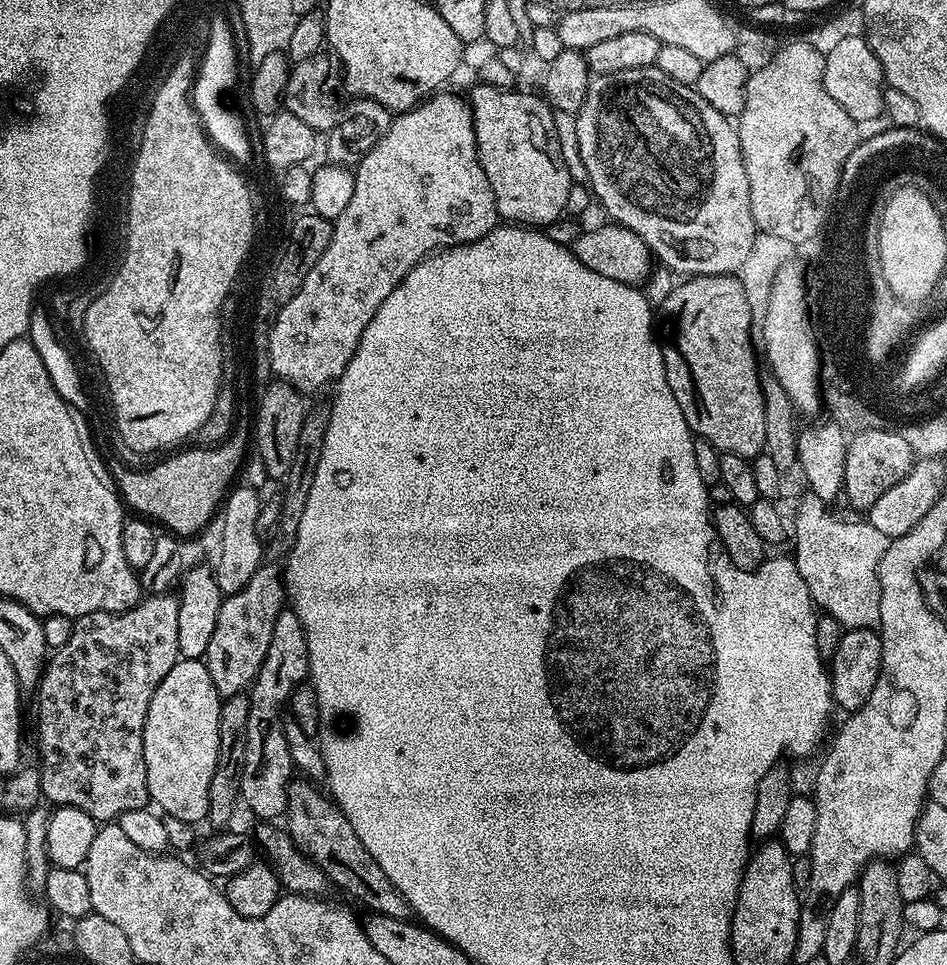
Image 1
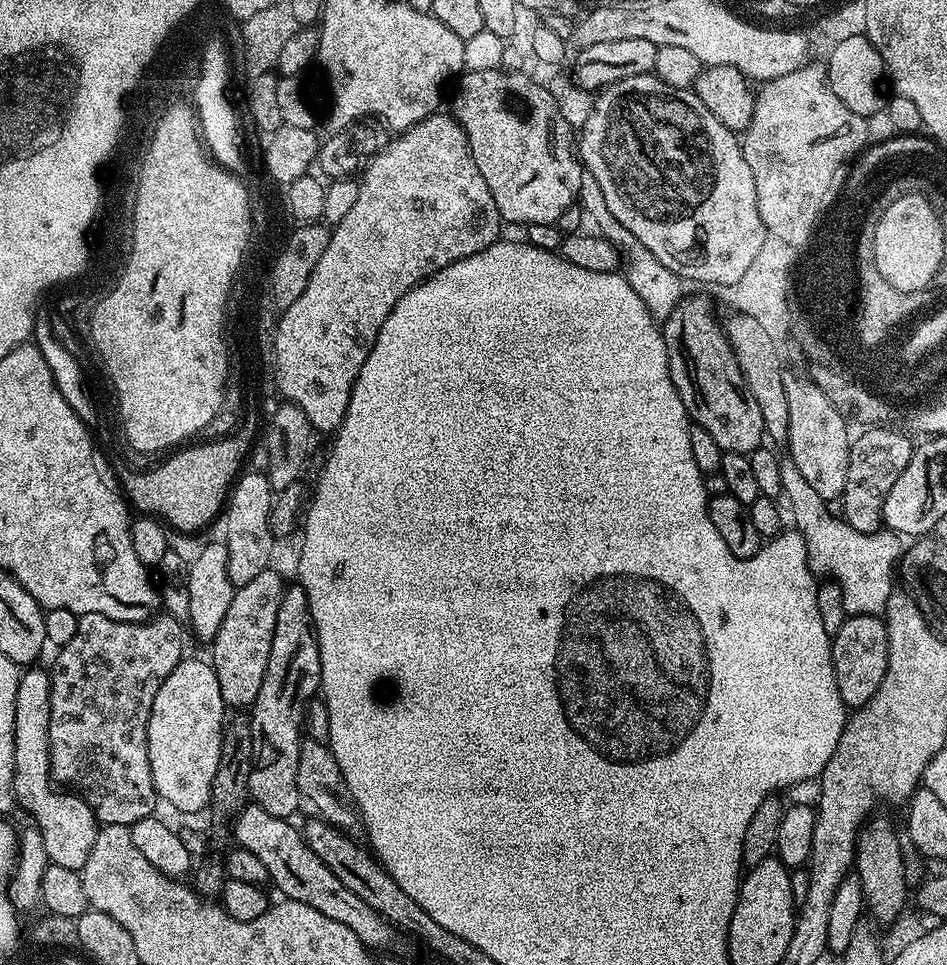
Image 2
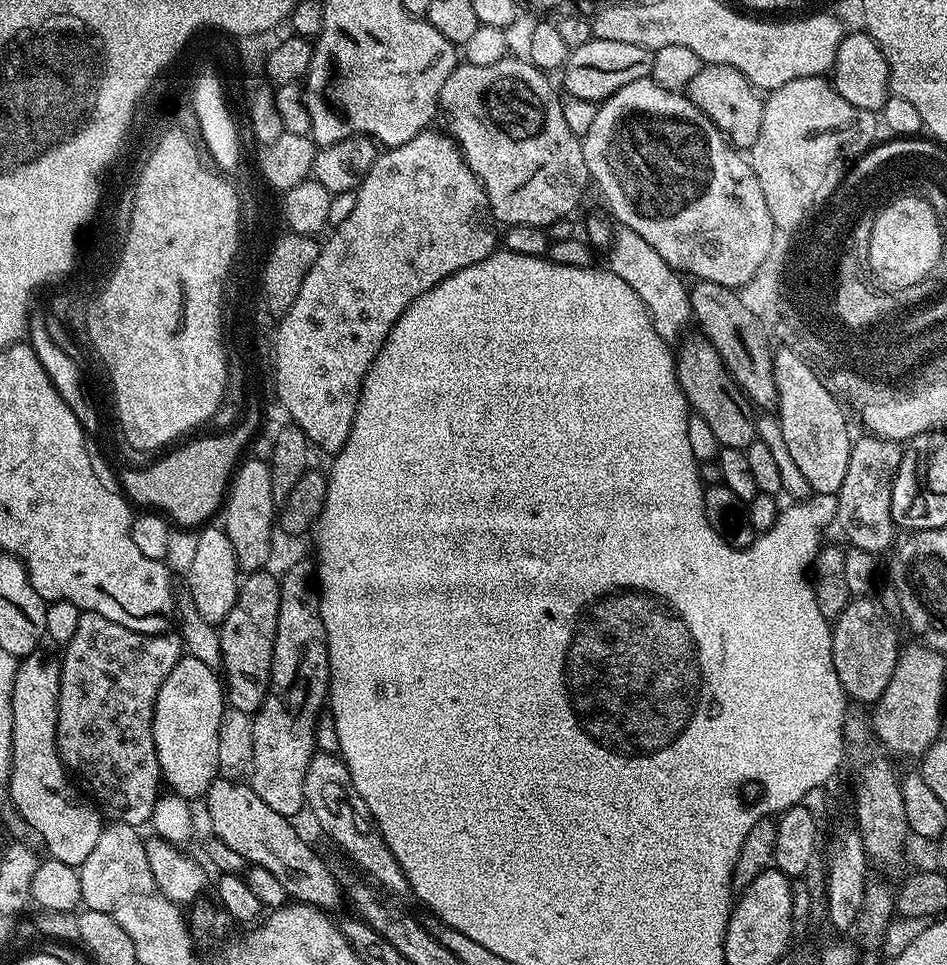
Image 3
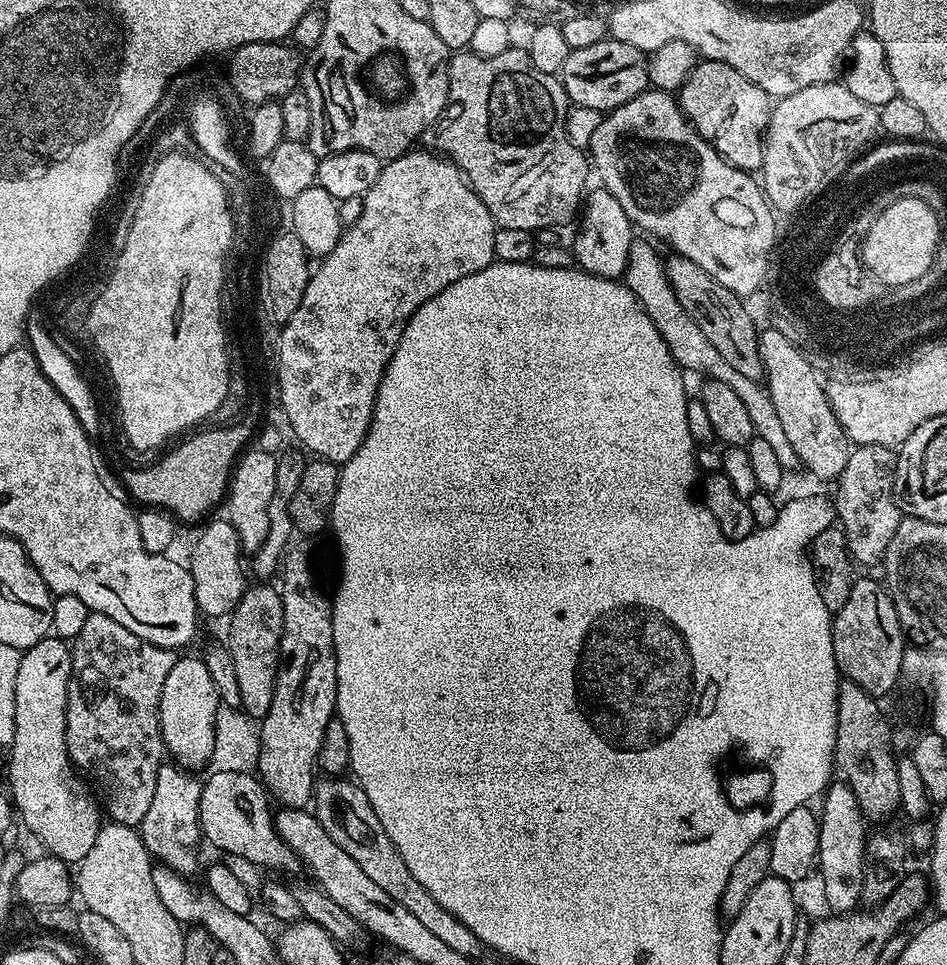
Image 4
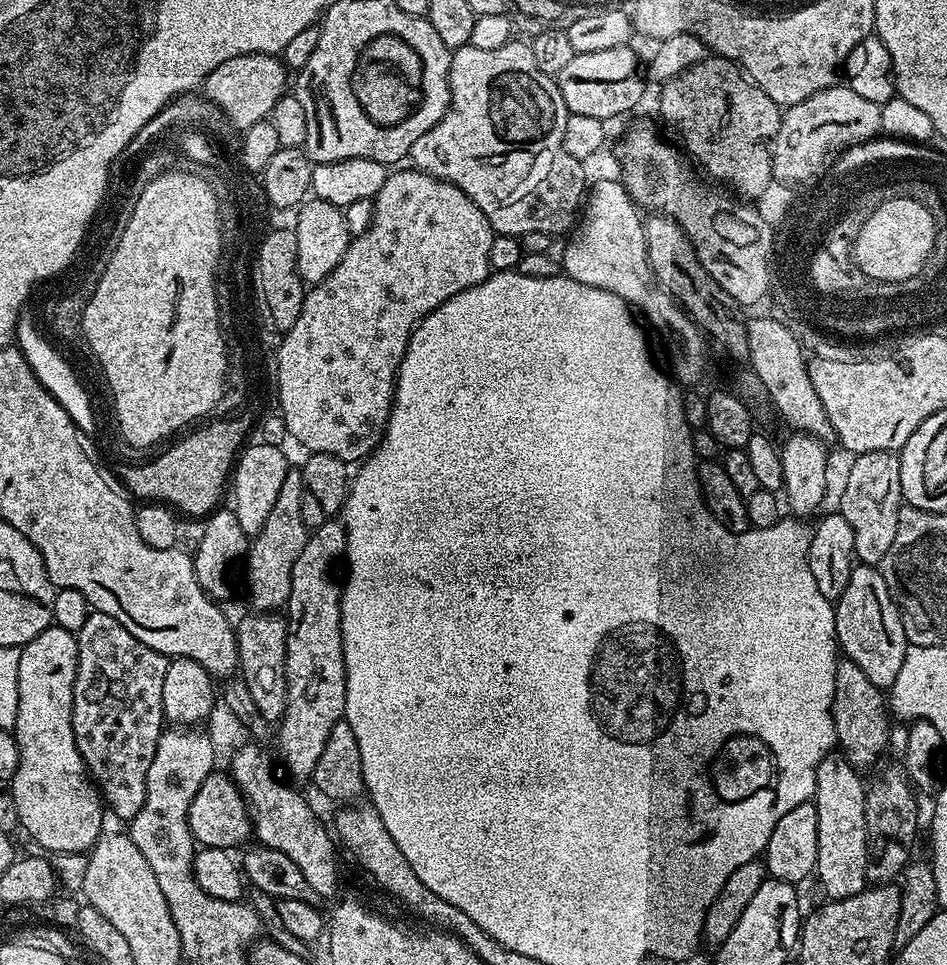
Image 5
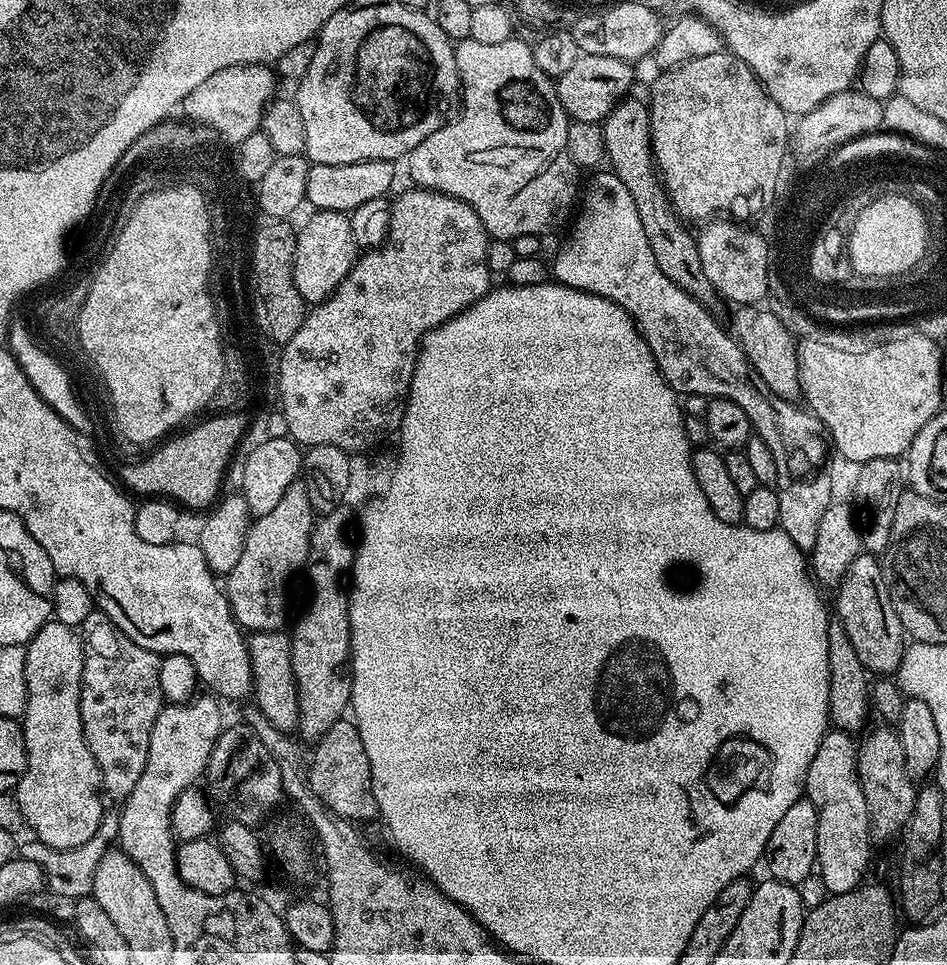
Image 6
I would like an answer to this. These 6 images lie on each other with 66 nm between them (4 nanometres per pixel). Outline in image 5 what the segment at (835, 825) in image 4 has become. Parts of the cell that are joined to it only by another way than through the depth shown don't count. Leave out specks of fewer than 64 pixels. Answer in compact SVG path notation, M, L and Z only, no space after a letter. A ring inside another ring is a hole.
M829 754L822 758L822 762L816 771L816 795L814 803L816 805L816 813L818 814L818 858L816 859L815 879L820 879L820 888L825 892L828 900L841 900L847 896L853 896L859 892L863 892L868 880L868 851L866 850L866 806L864 805L864 794L866 791L865 781L860 781L861 773L850 763L843 754Z

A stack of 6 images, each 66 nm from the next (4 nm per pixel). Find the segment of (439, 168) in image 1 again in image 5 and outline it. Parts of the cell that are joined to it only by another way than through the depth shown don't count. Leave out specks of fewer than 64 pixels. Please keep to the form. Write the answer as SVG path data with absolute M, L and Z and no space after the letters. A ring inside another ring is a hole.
M411 166L404 167L389 171L386 182L372 200L370 226L361 236L355 237L349 243L342 262L338 262L338 266L334 266L334 270L321 284L309 287L305 291L298 322L294 322L294 326L290 326L290 330L284 334L280 349L277 351L277 376L280 383L276 388L275 399L280 400L278 415L284 419L288 436L296 439L302 447L308 448L309 453L334 454L334 458L345 462L353 462L352 460L360 462L371 456L372 451L384 436L388 425L388 419L392 413L392 402L396 395L396 374L400 370L400 363L408 349L408 339L412 336L417 324L422 318L426 318L426 314L430 314L435 308L442 306L442 302L454 298L454 294L458 294L470 286L478 286L490 275L488 263L490 262L490 242L494 233L486 214L482 214L482 210L478 210L478 206L474 206L472 199L466 194L462 194L462 190L458 190L458 186L434 178L425 172L419 172Z

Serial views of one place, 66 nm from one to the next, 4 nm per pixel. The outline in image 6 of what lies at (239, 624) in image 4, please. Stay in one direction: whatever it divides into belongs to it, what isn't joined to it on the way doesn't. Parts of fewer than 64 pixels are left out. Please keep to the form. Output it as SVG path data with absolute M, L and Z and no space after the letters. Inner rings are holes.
M287 631L254 632L247 637L250 654L250 670L252 671L251 699L256 707L270 718L274 726L283 732L295 733L298 728L300 707L298 706L298 690L292 669L292 637Z

